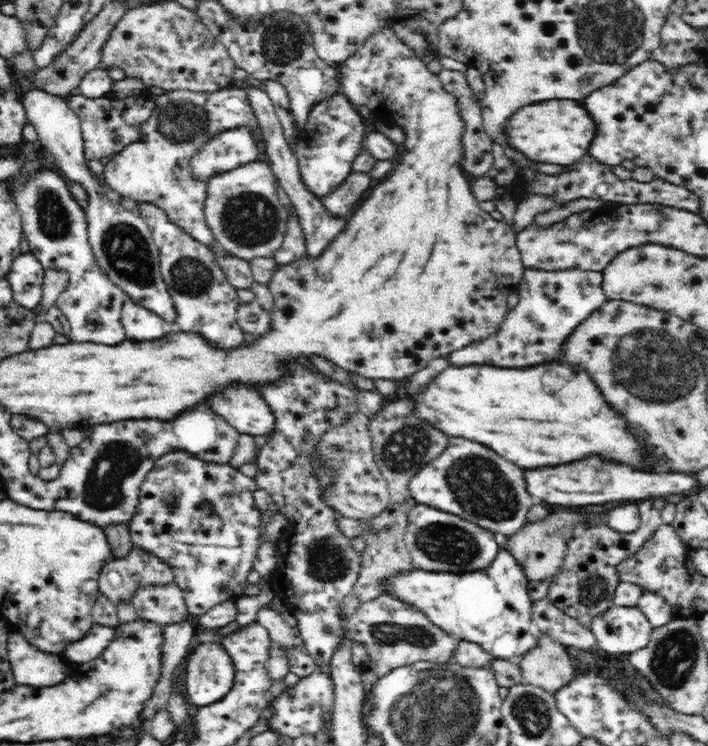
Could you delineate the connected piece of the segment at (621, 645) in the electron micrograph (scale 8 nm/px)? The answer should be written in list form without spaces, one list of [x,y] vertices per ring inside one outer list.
[[[611,604],[596,615],[589,624],[597,642],[597,648],[611,656],[643,649],[650,642],[653,626],[637,607]]]

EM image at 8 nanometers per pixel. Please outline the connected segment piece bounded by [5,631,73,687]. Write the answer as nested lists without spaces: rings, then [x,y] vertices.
[[[10,631],[6,641],[7,657],[16,683],[36,687],[61,683],[73,667],[56,654],[46,654],[28,644],[21,633]]]

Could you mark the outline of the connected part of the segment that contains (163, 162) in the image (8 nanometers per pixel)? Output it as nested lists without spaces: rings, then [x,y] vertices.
[[[237,84],[212,92],[174,88],[174,90],[164,90],[162,94],[150,94],[149,102],[153,107],[148,116],[137,124],[137,134],[139,134],[137,139],[108,159],[102,181],[121,196],[132,198],[138,203],[156,202],[156,205],[162,207],[170,219],[184,227],[188,234],[209,246],[220,258],[232,260],[234,254],[220,244],[206,221],[203,205],[206,181],[200,178],[200,175],[196,175],[196,171],[192,169],[192,162],[204,150],[204,146],[210,144],[218,134],[245,126],[252,128],[258,134],[258,119],[247,100],[244,90]]]

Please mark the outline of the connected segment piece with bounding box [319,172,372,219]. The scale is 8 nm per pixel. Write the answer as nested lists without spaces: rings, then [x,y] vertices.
[[[351,172],[342,184],[319,201],[334,218],[347,219],[362,200],[364,188],[370,188],[371,182],[372,178],[368,174]]]

